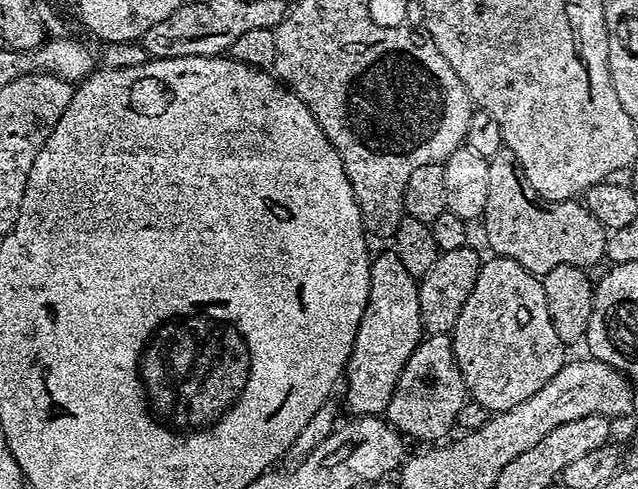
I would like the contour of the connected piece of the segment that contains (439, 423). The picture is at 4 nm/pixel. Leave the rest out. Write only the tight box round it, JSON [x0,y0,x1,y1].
[386,334,465,438]

